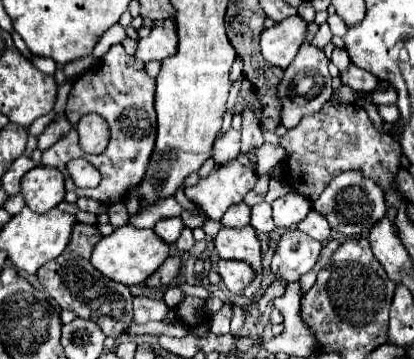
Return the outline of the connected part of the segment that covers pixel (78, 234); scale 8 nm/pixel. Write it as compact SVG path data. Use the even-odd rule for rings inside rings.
M76 224L70 246L58 260L52 260L50 264L44 264L36 276L38 282L50 292L50 296L58 302L60 308L76 312L84 320L96 322L106 336L118 338L126 332L126 328L132 324L132 292L128 286L120 282L106 280L92 264L90 264L90 254L94 246L100 242L102 234L98 226L90 224Z

